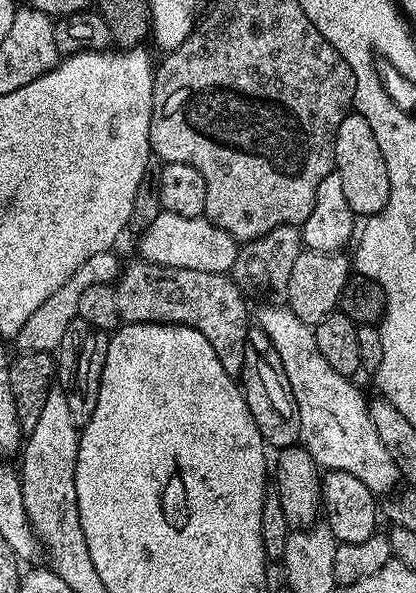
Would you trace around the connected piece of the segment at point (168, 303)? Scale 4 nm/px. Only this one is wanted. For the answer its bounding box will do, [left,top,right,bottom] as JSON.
[115,257,250,377]

